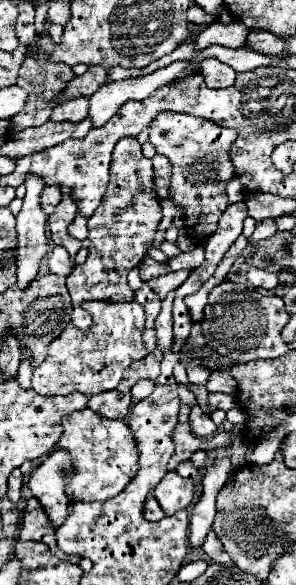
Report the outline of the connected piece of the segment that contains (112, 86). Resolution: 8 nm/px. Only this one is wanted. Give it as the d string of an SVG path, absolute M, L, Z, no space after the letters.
M176 61L146 77L128 79L128 81L110 81L102 85L90 99L92 127L110 121L110 117L114 117L120 105L124 105L128 99L144 99L146 95L154 93L158 87L174 81L190 64L191 62L187 61Z

